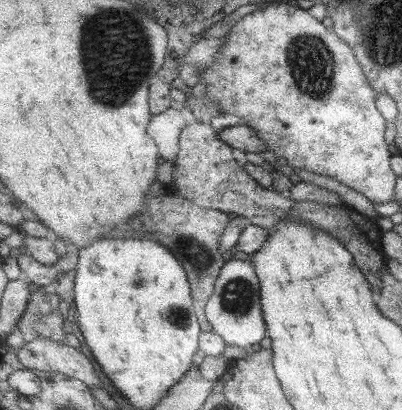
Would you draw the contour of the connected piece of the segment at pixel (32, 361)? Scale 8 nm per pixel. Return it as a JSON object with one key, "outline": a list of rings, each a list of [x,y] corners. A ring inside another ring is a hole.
{"outline":[[[39,337],[30,342],[19,354],[19,360],[25,365],[26,369],[33,371],[59,371],[68,377],[75,377],[77,380],[84,381],[90,388],[100,387],[100,375],[96,373],[96,365],[88,359],[86,354],[66,345],[65,341],[59,342],[50,338]]]}

